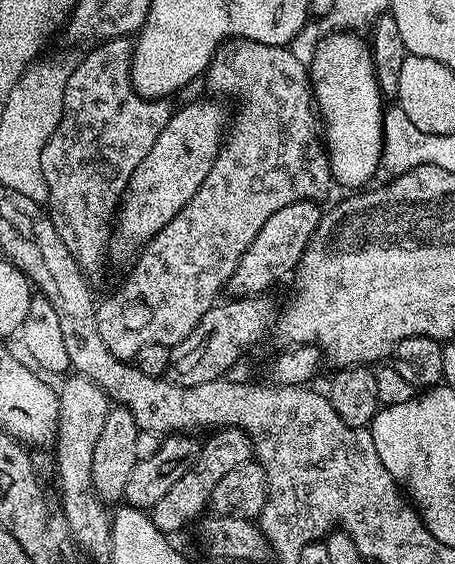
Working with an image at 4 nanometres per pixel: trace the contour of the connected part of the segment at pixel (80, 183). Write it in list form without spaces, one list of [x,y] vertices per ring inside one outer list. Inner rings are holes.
[[[128,37],[106,39],[95,44],[89,50],[92,52],[76,68],[68,71],[61,120],[42,149],[41,165],[48,190],[48,216],[52,218],[54,229],[58,229],[58,237],[62,237],[66,249],[70,249],[70,257],[78,261],[81,271],[85,273],[93,273],[106,263],[108,241],[112,237],[114,220],[130,177],[134,169],[142,165],[142,157],[150,153],[154,141],[158,141],[158,135],[173,112],[165,100],[144,99],[132,87],[133,46],[133,40]]]

